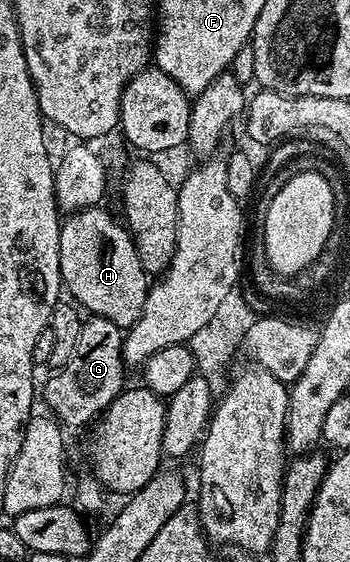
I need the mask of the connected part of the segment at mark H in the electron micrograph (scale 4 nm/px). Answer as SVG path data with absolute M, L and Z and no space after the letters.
M104 207L84 209L80 213L71 214L60 227L60 280L63 288L72 292L71 300L81 310L94 317L105 317L110 323L119 325L127 331L142 315L142 307L146 303L146 295L150 288L150 274L142 267L138 259L138 251L132 242L132 235L123 224L120 225L104 210Z

